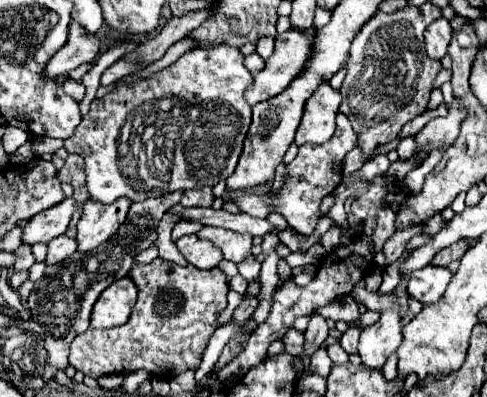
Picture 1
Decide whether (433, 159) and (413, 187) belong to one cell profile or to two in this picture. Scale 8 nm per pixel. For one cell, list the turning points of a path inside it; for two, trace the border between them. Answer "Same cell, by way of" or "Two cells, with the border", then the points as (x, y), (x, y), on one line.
Same cell, by way of (417, 180)

